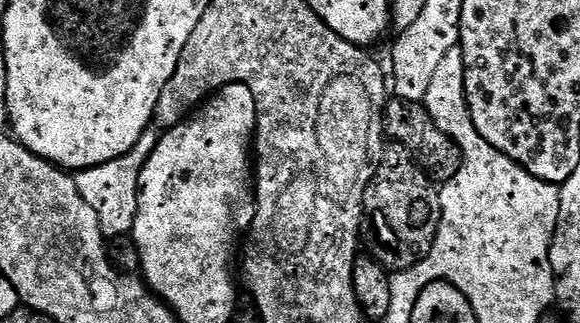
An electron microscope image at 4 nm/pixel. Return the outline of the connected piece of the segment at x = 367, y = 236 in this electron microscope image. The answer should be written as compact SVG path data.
M389 141L388 147L384 150L384 155L379 155L378 161L375 163L372 171L372 179L370 184L364 188L364 216L360 224L360 238L362 239L363 249L378 264L382 264L385 270L389 272L399 272L409 270L411 266L416 266L430 252L430 248L436 239L436 233L440 227L440 196L437 187L426 176L426 172L412 159L410 152L406 152L406 148L402 148L397 142Z

